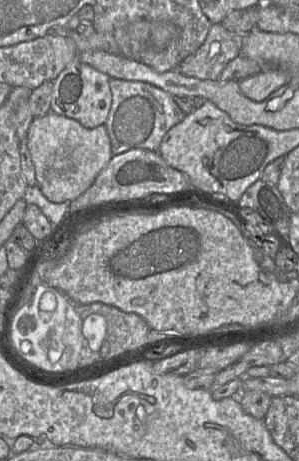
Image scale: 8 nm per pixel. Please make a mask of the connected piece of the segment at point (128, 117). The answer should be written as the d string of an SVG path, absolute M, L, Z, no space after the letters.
M110 78L109 85L112 104L104 126L110 138L112 155L120 155L131 149L158 152L164 135L186 116L174 97L143 81Z

